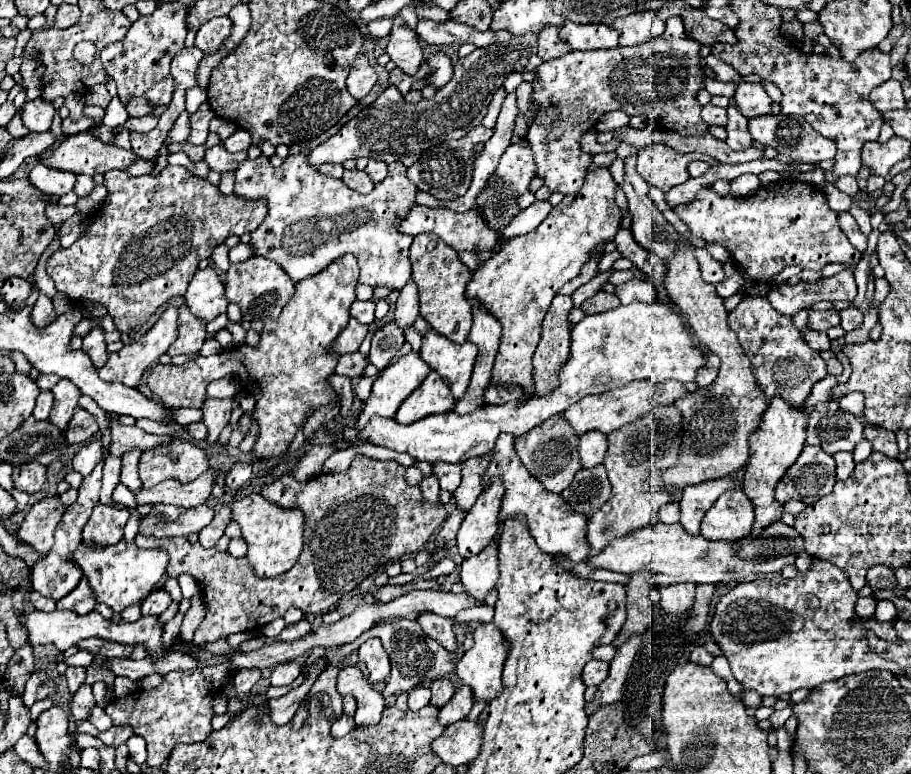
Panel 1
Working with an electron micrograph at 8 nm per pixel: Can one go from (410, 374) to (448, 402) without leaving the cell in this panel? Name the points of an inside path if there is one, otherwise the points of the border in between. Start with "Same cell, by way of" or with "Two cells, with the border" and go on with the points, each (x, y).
Two cells, with the border (394, 418), (400, 405), (418, 389), (431, 370)

